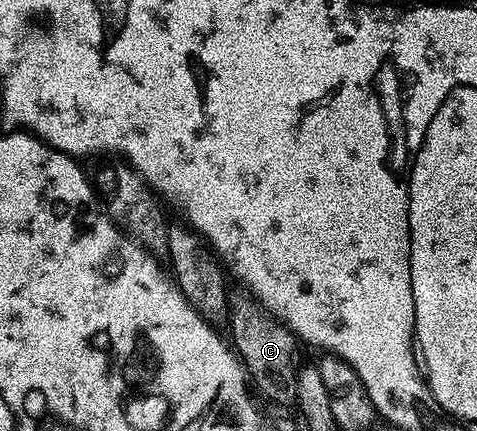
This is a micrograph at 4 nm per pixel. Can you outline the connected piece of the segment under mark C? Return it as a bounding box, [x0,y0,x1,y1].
[229,290,297,389]

